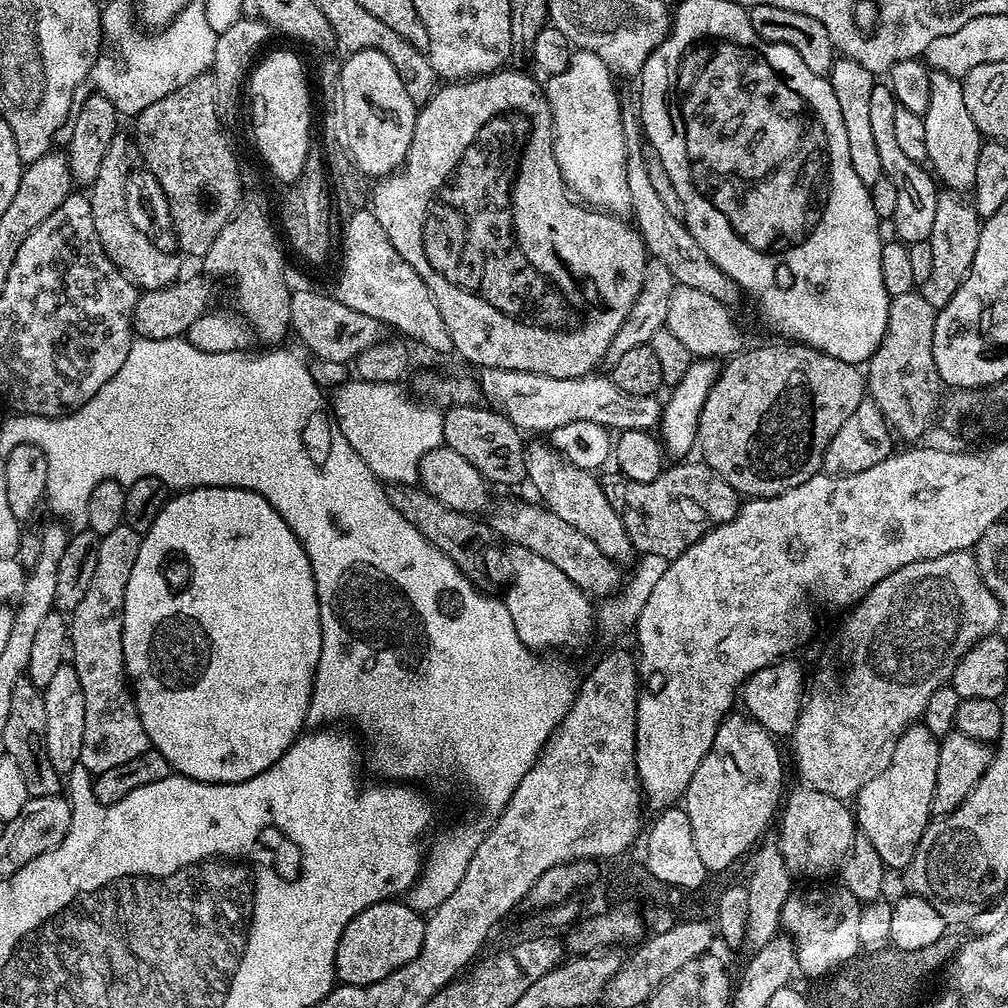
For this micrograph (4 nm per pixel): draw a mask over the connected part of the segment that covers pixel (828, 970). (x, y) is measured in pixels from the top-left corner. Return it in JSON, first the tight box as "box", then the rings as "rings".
{"box":[780,886,862,978],"rings":[[[843,886],[793,891],[782,906],[780,927],[794,946],[797,969],[808,976],[828,978],[849,960],[855,960],[862,948],[858,938],[861,909],[861,900]]]}

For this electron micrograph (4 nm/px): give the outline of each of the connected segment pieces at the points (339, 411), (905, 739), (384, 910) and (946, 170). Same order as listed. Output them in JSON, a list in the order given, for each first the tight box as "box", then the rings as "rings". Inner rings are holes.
[{"box":[330,378,444,486],"rings":[[[349,378],[330,392],[330,415],[334,426],[350,446],[354,446],[354,454],[370,466],[373,474],[392,486],[415,485],[420,479],[422,458],[444,444],[443,413],[414,399],[403,388],[401,383],[368,383]]]},{"box":[854,722,940,869],"rings":[[[923,722],[911,724],[896,740],[888,765],[872,776],[854,797],[855,823],[859,831],[878,850],[885,869],[907,869],[914,858],[914,850],[933,819],[932,800],[938,782],[938,754],[940,740]]]},{"box":[335,898,426,986],"rings":[[[396,898],[368,906],[352,918],[342,932],[338,953],[335,954],[337,979],[343,984],[362,986],[388,977],[394,969],[401,968],[421,952],[426,924],[421,913]]]},{"box":[924,71,982,193],"rings":[[[929,71],[930,106],[926,106],[924,125],[926,126],[927,163],[935,179],[945,189],[967,193],[974,185],[974,170],[978,166],[978,150],[982,147],[982,137],[970,110],[966,110],[966,98],[962,98],[962,83],[957,77],[945,72]]]}]

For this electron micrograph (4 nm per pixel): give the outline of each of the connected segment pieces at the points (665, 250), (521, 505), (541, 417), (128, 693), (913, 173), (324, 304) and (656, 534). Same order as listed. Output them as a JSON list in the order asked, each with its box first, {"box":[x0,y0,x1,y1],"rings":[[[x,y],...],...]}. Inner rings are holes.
[{"box":[620,103,742,306],"rings":[[[621,103],[620,113],[622,114],[622,134],[626,138],[626,150],[628,158],[626,164],[626,184],[630,186],[630,198],[632,199],[631,213],[636,214],[634,227],[640,236],[644,239],[644,246],[648,249],[651,259],[663,262],[674,274],[677,284],[690,286],[694,290],[702,290],[710,294],[710,298],[718,298],[718,302],[735,306],[742,299],[740,287],[730,278],[730,274],[722,274],[714,262],[694,242],[690,230],[685,226],[683,220],[674,218],[673,215],[665,209],[664,203],[657,197],[653,189],[653,183],[650,182],[649,171],[647,169],[647,155],[643,148],[646,148],[644,138],[644,129],[640,126],[640,114],[635,103]]]},{"box":[490,500,622,598],"rings":[[[508,500],[505,504],[498,505],[496,509],[493,507],[492,520],[490,519],[493,533],[499,539],[500,536],[504,539],[501,541],[517,544],[526,550],[534,550],[534,554],[542,554],[542,558],[554,562],[554,566],[558,566],[558,570],[562,570],[562,574],[566,574],[566,578],[570,578],[570,582],[577,584],[589,597],[607,598],[619,593],[622,588],[621,565],[615,560],[606,558],[606,554],[602,554],[602,550],[598,550],[598,546],[594,546],[594,542],[590,542],[586,534],[574,530],[570,522],[562,522],[558,514],[554,514],[539,503],[536,504],[527,504],[524,500]]]},{"box":[478,368,662,434],"rings":[[[486,368],[479,373],[478,383],[481,393],[487,403],[496,411],[505,416],[521,433],[544,432],[550,434],[558,426],[564,426],[569,422],[598,422],[603,428],[629,432],[630,430],[642,430],[647,432],[655,429],[660,422],[662,404],[656,396],[643,396],[642,394],[626,394],[614,386],[611,375],[589,374],[578,378],[550,378],[546,374],[534,374],[522,370],[502,370],[501,368]]]},{"box":[70,524,150,777],"rings":[[[120,524],[118,530],[110,530],[110,534],[100,537],[98,546],[98,563],[94,570],[94,579],[90,581],[90,587],[86,589],[86,595],[82,597],[82,602],[70,613],[70,663],[72,669],[78,674],[78,682],[82,682],[82,694],[86,697],[86,734],[84,735],[84,745],[80,755],[80,765],[93,777],[102,774],[114,766],[123,766],[126,762],[131,762],[133,758],[138,758],[138,754],[149,751],[150,745],[148,735],[142,726],[142,718],[136,709],[136,697],[130,687],[128,672],[124,669],[124,651],[122,650],[122,626],[124,625],[124,603],[126,602],[126,582],[130,582],[130,570],[134,570],[134,558],[138,558],[140,549],[141,533],[134,531],[129,524]]]},{"box":[870,82,938,245],"rings":[[[877,82],[874,90],[870,90],[870,123],[874,142],[878,145],[882,170],[890,178],[890,182],[894,182],[894,190],[898,190],[892,221],[897,231],[897,240],[910,245],[928,240],[930,230],[934,230],[934,213],[938,210],[938,184],[933,173],[924,164],[915,164],[910,162],[910,158],[906,158],[906,153],[896,141],[894,110],[897,106],[892,89],[887,83]]]},{"box":[290,288,382,364],"rings":[[[304,288],[293,291],[290,302],[292,315],[291,331],[300,338],[301,342],[309,348],[311,355],[318,360],[329,360],[348,364],[355,361],[362,350],[374,346],[382,338],[382,325],[380,321],[370,318],[366,314],[358,314],[358,310],[350,310],[342,302],[338,302],[335,295],[323,296],[320,292],[311,292]]]},{"box":[599,462,742,558],"rings":[[[676,462],[665,467],[654,482],[634,482],[619,470],[605,471],[599,477],[610,506],[618,510],[622,526],[630,534],[632,547],[640,554],[662,554],[669,558],[681,556],[694,542],[702,539],[711,528],[730,522],[738,514],[742,503],[739,492],[711,466],[703,462]]]}]

